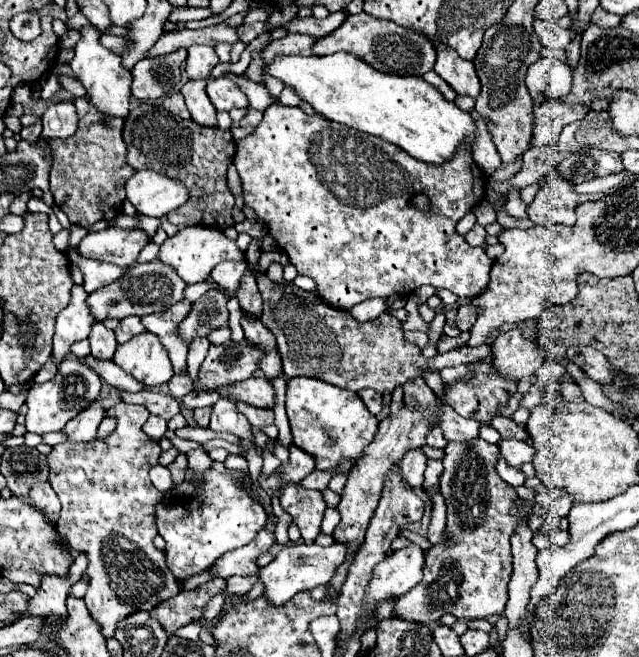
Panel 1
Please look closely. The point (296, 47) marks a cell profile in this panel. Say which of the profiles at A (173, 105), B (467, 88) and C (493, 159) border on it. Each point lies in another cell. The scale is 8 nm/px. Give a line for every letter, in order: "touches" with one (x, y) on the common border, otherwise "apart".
A: apart
B: apart
C: apart

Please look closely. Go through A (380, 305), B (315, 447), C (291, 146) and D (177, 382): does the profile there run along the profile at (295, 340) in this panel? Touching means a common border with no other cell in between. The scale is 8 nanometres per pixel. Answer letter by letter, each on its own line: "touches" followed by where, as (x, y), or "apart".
A: touches (365, 319)
B: touches (324, 382)
C: touches (332, 306)
D: apart

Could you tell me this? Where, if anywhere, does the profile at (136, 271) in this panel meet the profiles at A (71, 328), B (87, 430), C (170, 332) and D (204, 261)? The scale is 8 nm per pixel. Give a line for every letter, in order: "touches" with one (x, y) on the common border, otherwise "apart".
A: touches (89, 307)
B: apart
C: touches (164, 309)
D: touches (174, 270)

